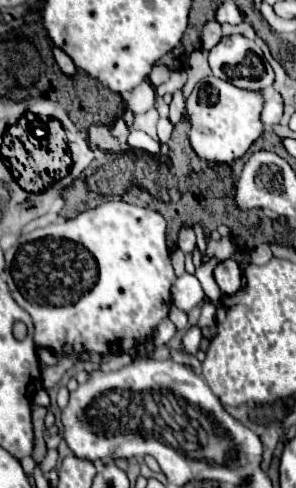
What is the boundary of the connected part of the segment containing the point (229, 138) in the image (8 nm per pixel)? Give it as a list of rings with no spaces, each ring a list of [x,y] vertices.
[[[215,76],[203,78],[191,92],[187,100],[187,112],[191,122],[191,146],[199,158],[207,162],[227,162],[241,158],[249,146],[261,136],[263,124],[259,120],[263,108],[263,96],[259,92],[239,90],[231,82],[219,80]]]

